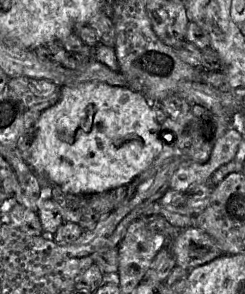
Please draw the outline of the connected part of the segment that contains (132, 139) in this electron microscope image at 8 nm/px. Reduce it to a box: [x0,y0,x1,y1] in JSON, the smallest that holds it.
[29,82,162,193]

